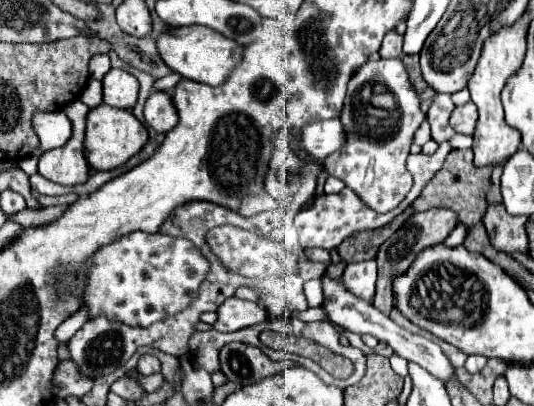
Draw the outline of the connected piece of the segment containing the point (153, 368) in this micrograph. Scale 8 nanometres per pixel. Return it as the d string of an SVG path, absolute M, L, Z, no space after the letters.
M143 354L139 358L139 364L137 364L135 370L139 370L139 374L143 374L143 376L149 376L149 374L157 374L161 370L161 364L159 364L159 360L155 356Z

